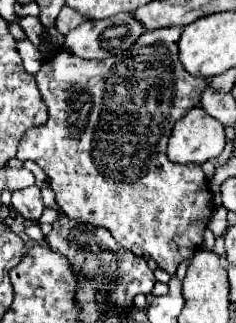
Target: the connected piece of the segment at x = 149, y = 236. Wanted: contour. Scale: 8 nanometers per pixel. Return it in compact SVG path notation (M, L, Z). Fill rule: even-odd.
M179 26L175 28L163 28L163 30L149 30L143 32L135 46L131 46L129 50L125 50L123 54L115 54L115 58L105 58L105 60L83 60L77 58L73 54L69 54L67 50L57 50L53 58L45 60L39 68L39 74L35 74L39 92L43 96L43 102L49 108L49 120L39 126L39 128L31 128L23 134L19 148L17 148L17 158L21 162L25 160L33 160L35 164L39 164L43 168L43 172L47 174L47 182L55 192L55 200L57 204L63 208L63 212L79 222L85 224L93 224L93 226L103 226L111 232L111 236L123 246L123 248L133 248L133 246L141 246L145 252L151 254L151 258L159 264L161 270L165 270L169 276L175 276L177 266L187 260L197 248L203 248L203 232L211 220L211 212L213 212L213 196L209 190L209 182L201 170L199 164L173 164L169 162L165 148L171 136L171 130L175 126L175 122L179 118L183 118L183 114L187 114L187 110L195 108L195 102L199 102L199 90L203 90L203 78L195 78L191 74L187 74L187 70L183 70L179 56L177 56L177 42L181 36Z

